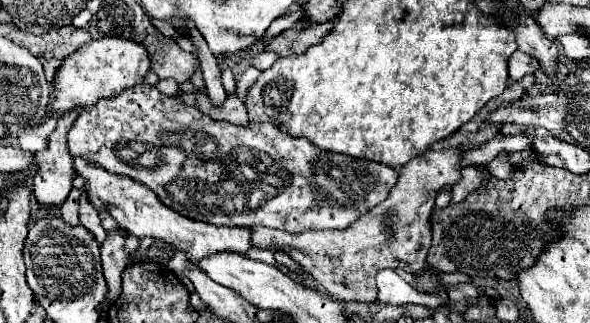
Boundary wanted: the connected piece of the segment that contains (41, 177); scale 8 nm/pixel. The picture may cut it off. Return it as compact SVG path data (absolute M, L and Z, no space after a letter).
M78 113L60 115L58 127L50 135L48 149L36 153L38 173L34 175L34 195L42 205L60 205L72 189L74 159L66 147L66 131L76 117Z

